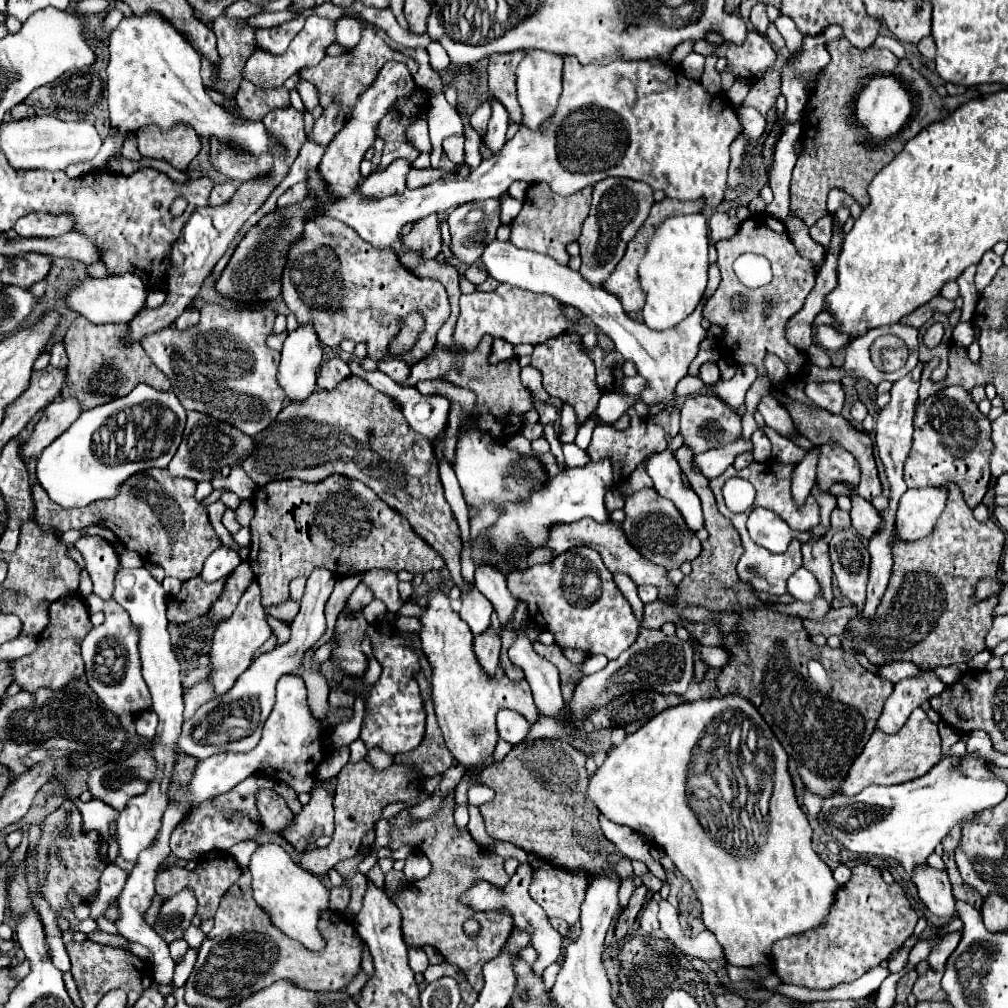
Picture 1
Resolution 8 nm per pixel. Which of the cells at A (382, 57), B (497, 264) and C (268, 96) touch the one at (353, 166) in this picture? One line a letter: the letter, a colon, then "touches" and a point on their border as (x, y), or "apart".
A: touches (368, 87)
B: apart
C: apart

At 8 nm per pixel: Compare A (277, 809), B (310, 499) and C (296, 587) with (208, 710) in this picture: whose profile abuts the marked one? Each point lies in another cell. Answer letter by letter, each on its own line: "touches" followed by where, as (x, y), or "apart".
A: apart
B: touches (325, 569)
C: touches (305, 589)

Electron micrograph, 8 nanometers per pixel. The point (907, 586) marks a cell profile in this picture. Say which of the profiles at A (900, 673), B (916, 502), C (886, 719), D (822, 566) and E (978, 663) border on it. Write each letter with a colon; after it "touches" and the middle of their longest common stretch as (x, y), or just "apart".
A: touches (901, 660)
B: touches (935, 522)
C: touches (928, 668)
D: apart
E: touches (975, 655)

